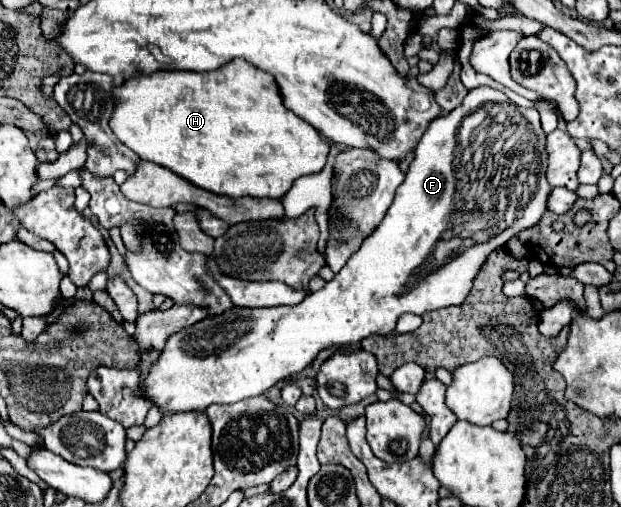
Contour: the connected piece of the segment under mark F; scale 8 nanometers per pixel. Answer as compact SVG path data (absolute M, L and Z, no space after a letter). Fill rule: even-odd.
M489 86L469 90L461 106L451 110L451 114L441 114L435 122L431 122L431 126L427 126L419 146L415 148L415 160L411 162L403 184L395 192L395 200L383 222L375 228L375 234L369 234L363 240L361 248L347 260L331 282L327 282L321 290L307 294L297 306L233 306L227 314L217 314L215 318L207 316L195 326L173 334L145 380L147 392L141 394L159 404L165 412L203 412L213 402L233 404L259 396L279 380L301 372L331 344L351 344L361 342L371 334L389 334L395 330L397 318L405 312L423 314L451 304L461 304L487 256L497 246L507 244L521 230L535 226L547 210L545 202L551 186L547 186L545 170L545 132L539 124L539 112L535 108L521 108L513 104L503 92ZM479 110L485 112L485 118L475 122L467 134L461 134L463 120ZM441 238L451 240L449 254L435 254Z

